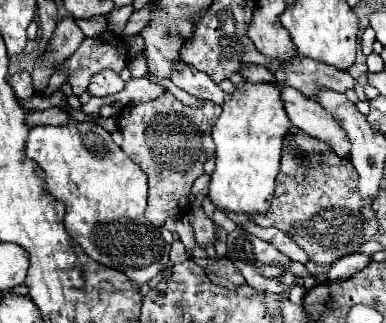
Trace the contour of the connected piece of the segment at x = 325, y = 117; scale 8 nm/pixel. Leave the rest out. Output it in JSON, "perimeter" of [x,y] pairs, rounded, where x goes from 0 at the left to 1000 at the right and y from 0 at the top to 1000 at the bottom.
{"perimeter":[[[731,266],[731,297],[741,353],[767,396],[855,446],[881,489],[907,495],[907,427],[896,427],[886,390],[865,378],[865,365],[855,365],[855,353],[845,353],[824,316],[782,303],[782,291],[751,266]]]}

